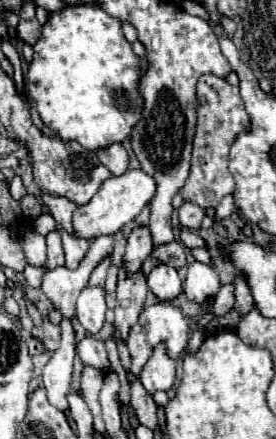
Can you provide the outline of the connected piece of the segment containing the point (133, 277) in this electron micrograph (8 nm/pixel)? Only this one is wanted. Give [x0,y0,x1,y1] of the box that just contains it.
[115,264,147,338]

